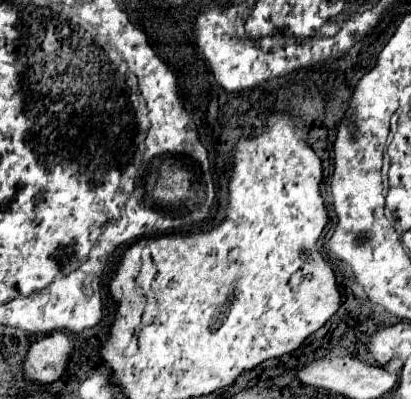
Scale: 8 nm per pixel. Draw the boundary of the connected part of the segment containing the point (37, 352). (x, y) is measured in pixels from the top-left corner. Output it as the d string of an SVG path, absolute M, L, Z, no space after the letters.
M61 331L31 345L25 359L25 375L37 383L53 383L65 375L67 363L75 351L71 337Z

